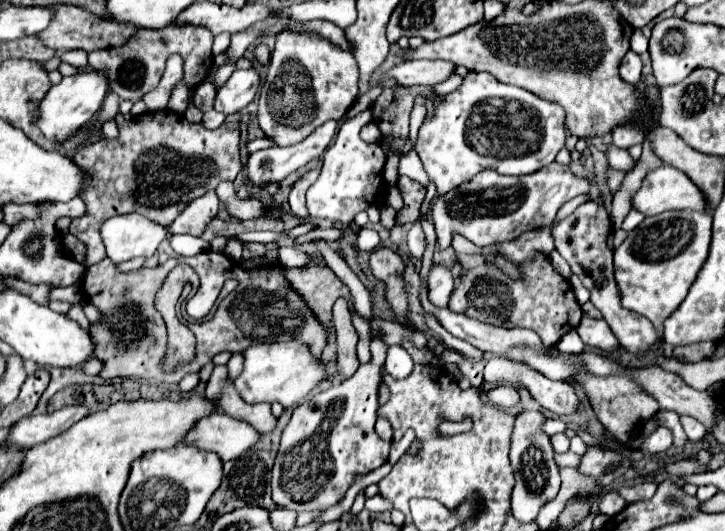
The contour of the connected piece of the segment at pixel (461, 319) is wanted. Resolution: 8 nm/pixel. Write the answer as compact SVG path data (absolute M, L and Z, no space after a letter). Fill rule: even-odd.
M420 282L420 302L422 302L422 308L424 308L428 314L432 314L432 316L442 324L444 330L448 330L452 336L456 336L456 338L460 338L460 340L470 342L472 346L476 346L476 348L482 350L482 352L488 352L488 354L504 354L506 348L516 346L516 344L526 344L526 346L532 346L532 348L536 348L536 350L544 350L544 346L542 346L538 334L532 332L532 330L526 330L526 328L512 328L512 330L506 330L506 328L500 328L500 326L484 324L484 322L480 322L480 320L476 320L476 318L470 318L470 316L452 312L448 306L444 306L444 308L432 308L432 302L428 300L428 288L426 288L426 284L422 284L422 282Z

